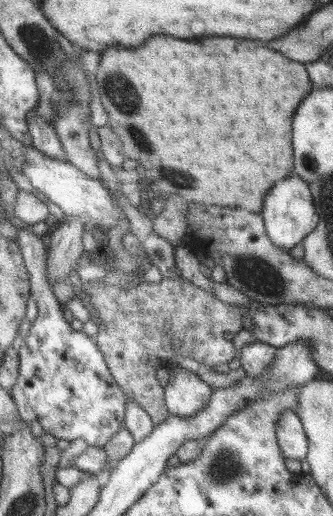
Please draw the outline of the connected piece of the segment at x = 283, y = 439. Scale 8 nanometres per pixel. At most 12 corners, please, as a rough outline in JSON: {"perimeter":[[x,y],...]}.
{"perimeter":[[296,412],[276,422],[285,458],[304,460],[308,437]]}

